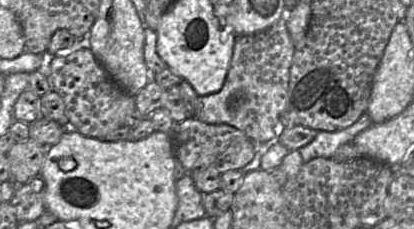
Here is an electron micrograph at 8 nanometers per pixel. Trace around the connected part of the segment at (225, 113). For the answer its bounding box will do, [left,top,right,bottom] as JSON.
[193,16,296,147]

